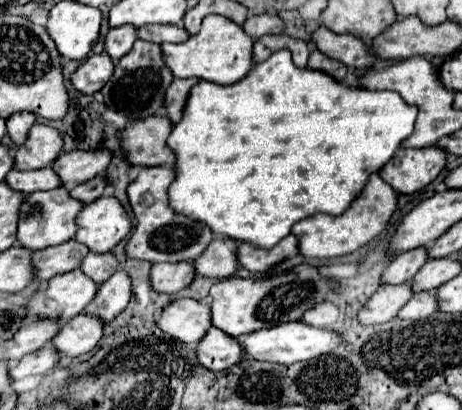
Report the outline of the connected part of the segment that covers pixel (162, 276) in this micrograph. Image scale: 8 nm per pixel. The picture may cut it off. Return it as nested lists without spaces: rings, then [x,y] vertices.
[[[153,263],[149,279],[157,293],[177,293],[195,279],[195,269],[191,263]]]

